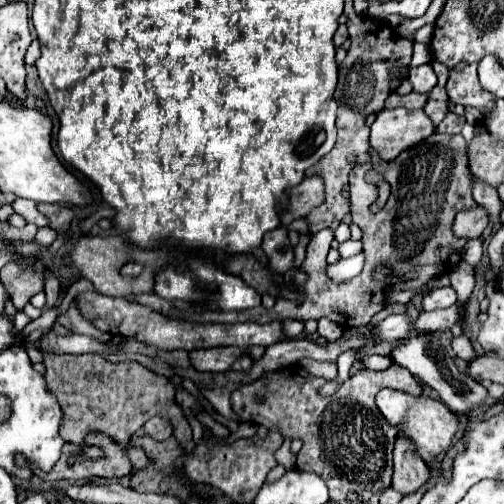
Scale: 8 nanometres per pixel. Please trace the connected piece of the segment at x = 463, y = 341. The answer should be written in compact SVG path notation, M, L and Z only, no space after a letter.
M461 334L461 336L453 338L453 340L451 340L451 346L453 346L455 354L457 354L459 358L467 360L467 362L469 362L471 358L475 358L475 350L473 350L473 346L471 346L471 340L467 338L467 334Z

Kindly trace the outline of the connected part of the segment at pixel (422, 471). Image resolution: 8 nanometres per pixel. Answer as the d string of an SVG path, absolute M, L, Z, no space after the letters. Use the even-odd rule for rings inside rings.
M399 436L393 454L395 454L395 460L393 460L395 472L393 472L393 484L391 484L393 490L407 496L417 492L423 484L427 484L431 472L415 452L415 446L411 444L409 438Z

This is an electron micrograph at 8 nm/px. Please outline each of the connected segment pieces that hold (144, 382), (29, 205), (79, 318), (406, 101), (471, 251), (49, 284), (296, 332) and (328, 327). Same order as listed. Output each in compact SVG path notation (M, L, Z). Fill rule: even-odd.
M45 352L45 366L49 370L47 388L57 396L57 402L63 410L63 426L59 434L67 438L67 442L83 444L83 438L89 432L103 432L115 438L121 446L129 450L129 458L133 468L141 470L149 464L147 454L141 448L131 448L129 438L135 430L139 430L149 418L165 416L171 420L175 432L173 436L181 442L185 452L193 450L195 442L191 438L191 426L185 420L181 408L175 402L175 384L141 366L135 360L111 362L99 354L53 354Z
M17 198L17 200L13 202L13 208L15 208L15 212L21 214L27 222L31 222L31 224L35 224L35 226L39 226L39 228L43 228L43 226L49 224L49 222L47 222L47 216L43 216L43 214L35 208L35 202L33 202L33 200Z
M71 302L67 312L57 316L57 322L63 328L67 328L69 332L75 332L75 334L87 334L87 336L95 336L95 338L101 338L101 340L111 340L111 336L115 336L115 334L107 334L107 332L97 330L95 326L91 326L91 322L85 322L85 318L83 318L83 314L79 314L75 302Z
M411 92L411 94L403 96L401 100L403 100L403 106L405 106L407 110L419 110L419 108L423 108L423 106L425 106L427 98L429 98L427 94L419 94L419 92Z
M477 238L477 240L469 240L463 248L463 260L469 262L469 264L479 264L481 260L481 254L483 254L483 242Z
M51 274L51 278L49 278L47 282L45 282L45 294L47 294L47 308L51 308L51 306L55 304L57 296L59 296L59 288L61 288L61 284L59 284L57 276L55 276L55 274Z
M283 320L283 330L285 330L287 338L299 338L299 336L303 336L303 322Z
M321 318L319 320L319 328L317 328L317 332L325 338L325 340L337 340L339 338L339 334L343 334L343 328L337 324L337 322L333 322L333 320L329 320L329 318Z

